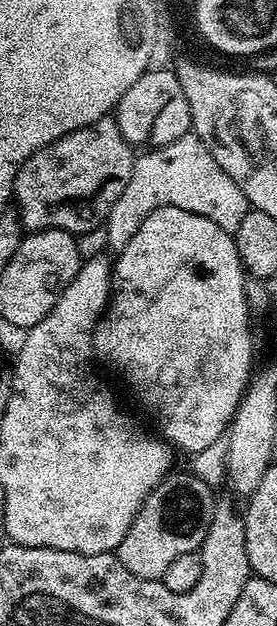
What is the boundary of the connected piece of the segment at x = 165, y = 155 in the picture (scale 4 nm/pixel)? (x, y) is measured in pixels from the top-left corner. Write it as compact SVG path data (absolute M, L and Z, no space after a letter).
M194 132L183 134L165 146L148 148L144 155L136 158L134 168L130 172L130 180L126 188L122 188L122 196L114 200L114 208L110 208L108 219L102 227L102 234L108 237L108 246L112 252L119 252L130 244L134 232L160 206L186 208L186 212L198 212L198 216L206 216L206 220L214 220L218 228L235 232L238 224L242 224L242 216L249 210L246 196L226 176L226 172L214 160L214 156L206 148L206 144Z

